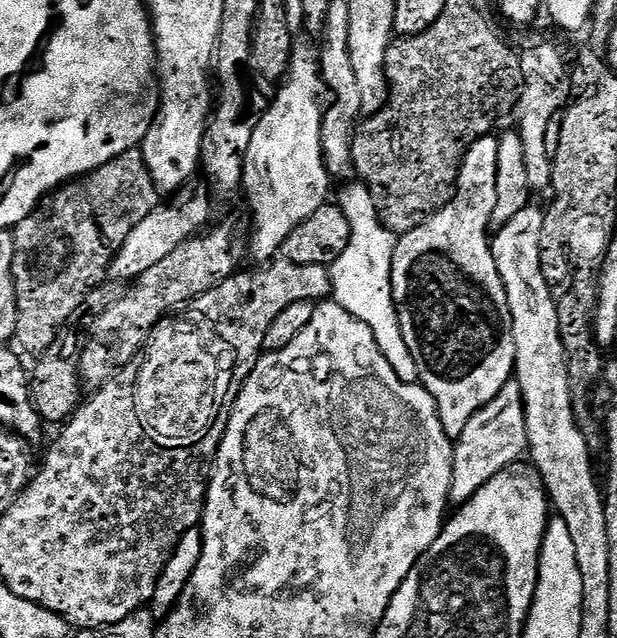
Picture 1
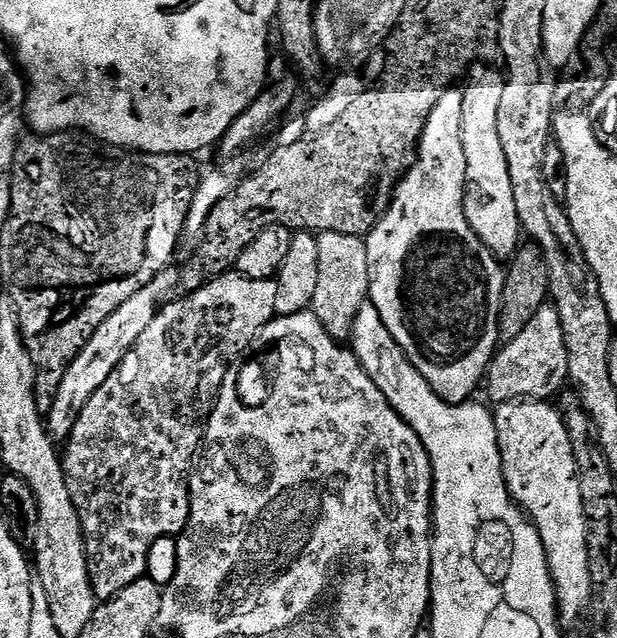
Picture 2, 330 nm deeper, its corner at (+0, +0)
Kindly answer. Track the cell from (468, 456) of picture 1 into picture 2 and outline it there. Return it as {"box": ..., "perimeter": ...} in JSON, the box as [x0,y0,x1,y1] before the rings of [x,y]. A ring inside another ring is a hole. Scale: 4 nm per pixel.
{"box":[486,306,568,406],"perimeter":[[[546,306],[538,310],[538,314],[530,318],[526,330],[522,330],[518,338],[507,341],[497,351],[486,373],[488,396],[496,406],[521,398],[548,402],[553,399],[552,395],[555,397],[568,383],[566,334],[562,332],[562,318],[558,318],[555,306]]]}

